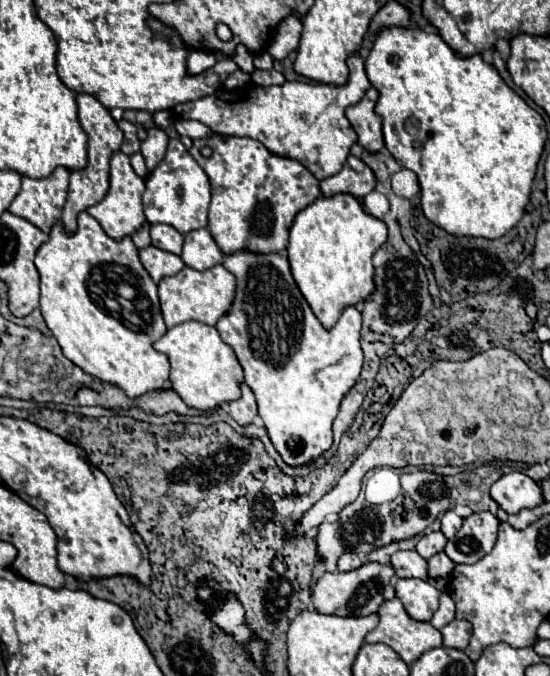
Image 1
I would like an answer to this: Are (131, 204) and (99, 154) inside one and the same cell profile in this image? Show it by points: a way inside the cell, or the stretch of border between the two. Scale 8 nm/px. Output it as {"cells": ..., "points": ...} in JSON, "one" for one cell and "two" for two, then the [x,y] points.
{"cells":"two","points":[[87,210],[91,205],[102,201],[103,197],[107,194],[109,190],[110,160],[113,153],[120,150]]}

